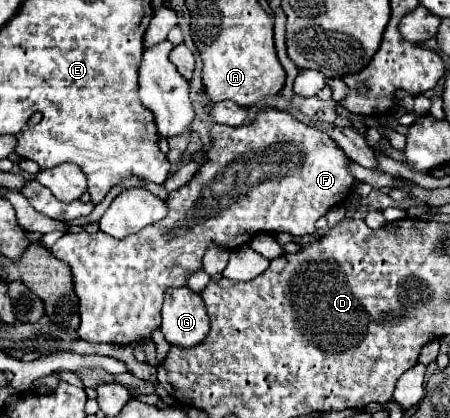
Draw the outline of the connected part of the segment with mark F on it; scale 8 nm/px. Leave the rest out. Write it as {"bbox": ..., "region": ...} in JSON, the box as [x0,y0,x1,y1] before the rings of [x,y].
{"bbox":[51,106,357,344],"region":[[[265,106],[257,112],[255,120],[249,124],[241,124],[241,126],[219,126],[213,124],[209,130],[209,138],[211,138],[211,148],[205,152],[203,162],[197,170],[197,174],[181,188],[177,188],[175,192],[169,192],[165,204],[167,204],[167,216],[147,228],[143,228],[143,232],[137,232],[129,238],[123,240],[115,240],[113,236],[107,236],[105,232],[65,232],[53,246],[51,246],[51,254],[63,262],[67,262],[71,266],[73,272],[73,280],[75,280],[75,292],[79,296],[79,316],[81,316],[81,326],[79,326],[79,336],[87,342],[117,342],[117,344],[133,344],[137,342],[141,336],[149,336],[157,326],[161,326],[161,304],[163,304],[163,292],[165,288],[171,286],[185,286],[185,276],[199,270],[201,268],[201,258],[203,254],[211,248],[211,246],[219,246],[219,248],[227,248],[233,250],[241,244],[247,244],[253,236],[261,234],[261,232],[269,232],[269,234],[279,234],[279,232],[289,232],[293,236],[309,236],[315,232],[315,222],[325,216],[325,212],[329,208],[333,208],[333,204],[341,204],[341,196],[347,198],[349,192],[353,190],[357,178],[351,174],[349,170],[349,160],[347,154],[321,130],[299,122],[297,118],[293,118],[289,112],[273,108],[273,106]]]}

